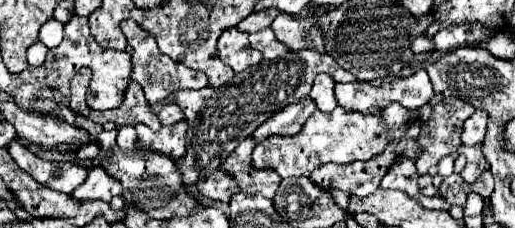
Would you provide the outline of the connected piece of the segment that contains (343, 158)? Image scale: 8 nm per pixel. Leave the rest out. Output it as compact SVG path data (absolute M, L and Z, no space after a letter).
M435 93L433 99L421 109L407 109L401 103L393 101L387 109L381 109L381 113L375 113L375 115L347 111L341 105L337 105L333 113L323 113L317 109L305 121L299 133L277 135L277 137L271 135L265 141L261 141L253 151L253 165L257 169L271 167L285 179L285 177L299 177L299 175L309 177L311 171L323 163L349 165L353 161L367 161L377 153L381 153L381 149L385 149L385 145L391 141L417 139L419 127L433 117L433 107L441 101L443 101L441 93Z

